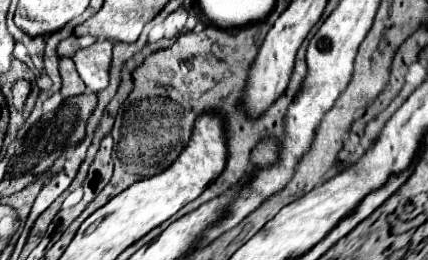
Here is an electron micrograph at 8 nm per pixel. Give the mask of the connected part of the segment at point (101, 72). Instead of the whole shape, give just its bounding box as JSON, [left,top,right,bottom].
[73,40,111,92]

